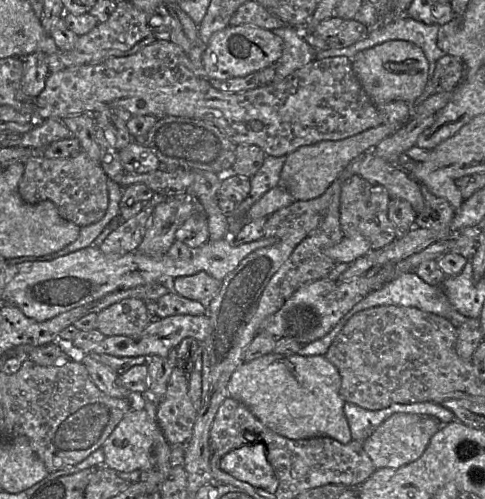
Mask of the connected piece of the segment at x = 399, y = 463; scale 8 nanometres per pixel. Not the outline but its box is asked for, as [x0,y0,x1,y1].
[363,413,443,469]

